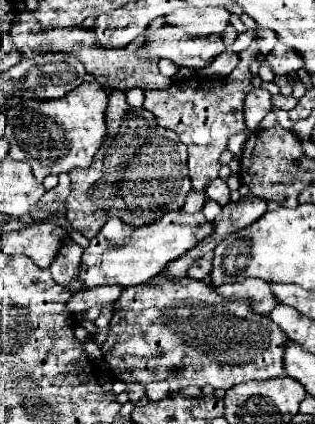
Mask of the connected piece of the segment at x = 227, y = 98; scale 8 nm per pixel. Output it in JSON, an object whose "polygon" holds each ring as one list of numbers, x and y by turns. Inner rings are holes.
{"polygon":[[259,38,253,44,239,52,239,66,225,78,193,78,173,82,167,90,145,90,145,108,157,116,157,124,171,128,177,132,179,140,187,144,189,152,189,176,193,182,193,190,205,194,205,186,219,176,219,156,227,148,227,142,233,134,245,130,243,102,245,94,253,90,251,84,251,64,255,62]]}

